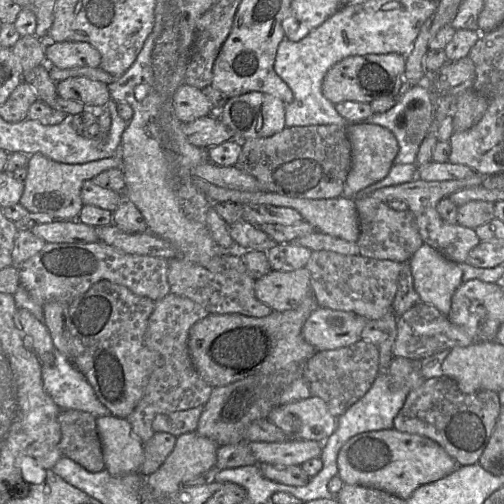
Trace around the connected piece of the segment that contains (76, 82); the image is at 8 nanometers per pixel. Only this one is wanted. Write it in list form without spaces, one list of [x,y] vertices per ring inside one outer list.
[[[85,76],[57,82],[56,91],[59,97],[79,101],[90,109],[106,107],[111,99],[107,84]]]

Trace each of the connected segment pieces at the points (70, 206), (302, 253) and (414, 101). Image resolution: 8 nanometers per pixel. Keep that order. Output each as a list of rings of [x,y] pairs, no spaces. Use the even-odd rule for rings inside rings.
[[[40,153],[28,156],[27,176],[19,204],[29,212],[41,212],[51,215],[54,220],[77,220],[83,207],[81,187],[87,180],[92,180],[103,171],[120,168],[122,162],[118,155],[87,162],[84,164],[65,164],[56,162]]]
[[[295,243],[274,244],[267,250],[267,257],[272,270],[294,271],[304,268],[312,251]]]
[[[426,83],[412,87],[406,87],[398,97],[397,103],[388,111],[381,114],[373,114],[366,119],[372,123],[387,128],[393,133],[398,142],[398,154],[396,164],[413,164],[416,161],[417,152],[421,142],[426,138],[434,121],[434,92],[426,86]]]

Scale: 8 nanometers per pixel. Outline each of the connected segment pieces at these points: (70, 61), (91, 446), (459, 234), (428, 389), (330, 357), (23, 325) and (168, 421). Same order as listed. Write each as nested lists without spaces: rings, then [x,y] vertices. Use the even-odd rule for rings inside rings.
[[[47,42],[45,63],[59,69],[100,66],[100,52],[87,42]]]
[[[62,409],[59,415],[63,457],[67,457],[89,472],[105,469],[102,445],[96,427],[97,417],[91,413]]]
[[[479,173],[464,179],[449,181],[424,181],[415,178],[407,183],[377,189],[370,197],[383,202],[404,200],[407,203],[408,210],[414,215],[418,231],[424,243],[437,250],[446,259],[455,263],[463,263],[466,261],[470,250],[479,244],[480,239],[474,229],[461,226],[458,223],[449,224],[444,221],[437,211],[437,204],[441,199],[456,191],[482,185],[484,178],[485,176]]]
[[[442,375],[425,379],[422,385],[407,394],[403,407],[394,418],[393,429],[427,437],[438,443],[460,466],[468,466],[478,463],[500,409],[498,392],[463,393],[453,379]]]
[[[363,339],[346,347],[317,351],[302,365],[302,378],[308,384],[311,396],[321,398],[336,418],[368,392],[378,374],[378,347]]]
[[[18,308],[15,323],[21,330],[24,345],[39,359],[42,366],[55,360],[55,346],[46,326],[26,309]]]
[[[199,406],[168,414],[157,414],[152,421],[152,430],[166,432],[175,437],[196,431],[202,409],[203,406]]]

